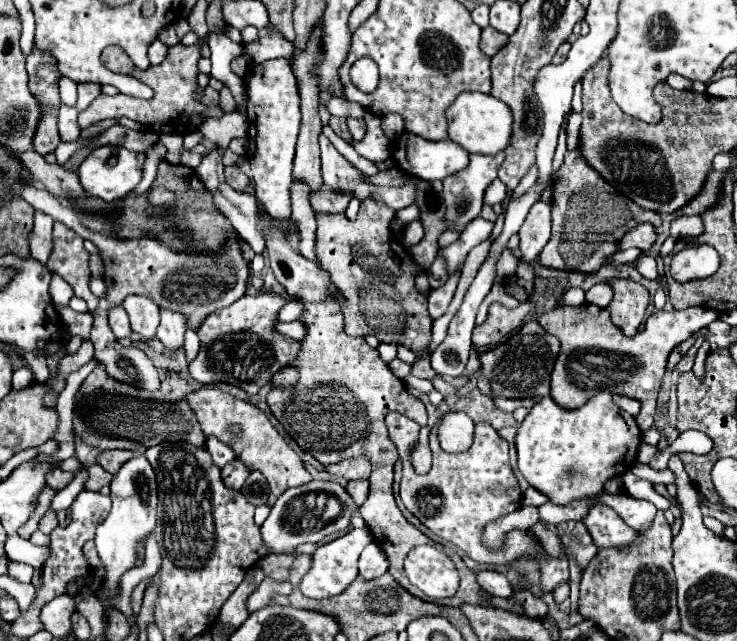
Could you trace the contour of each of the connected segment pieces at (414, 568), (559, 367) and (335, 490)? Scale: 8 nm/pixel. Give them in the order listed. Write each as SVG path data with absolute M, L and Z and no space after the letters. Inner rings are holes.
M436 546L412 548L404 560L404 570L426 596L452 596L458 588L456 566Z
M582 304L576 308L554 306L538 318L542 328L560 340L560 354L552 370L550 396L560 408L566 410L580 408L598 392L634 398L642 404L642 432L646 432L654 424L656 394L662 384L668 354L674 346L678 346L680 342L696 334L702 326L708 326L714 320L718 320L718 314L704 306L669 312L658 311L646 320L644 330L638 330L634 336L626 336L616 324L612 324L608 312L594 304Z
M312 480L312 482L304 484L304 486L288 488L276 500L276 504L270 510L270 516L266 518L266 522L260 528L262 542L272 554L284 554L284 552L288 552L288 550L292 550L292 548L296 548L300 544L306 544L306 542L320 542L328 534L344 530L350 524L350 514L352 514L354 508L356 506L352 504L352 498L348 496L348 492L340 484L336 484L332 480L328 480L328 482ZM328 496L336 498L340 502L340 506L342 506L342 510L340 510L340 514L336 518L322 518L322 514L326 510Z

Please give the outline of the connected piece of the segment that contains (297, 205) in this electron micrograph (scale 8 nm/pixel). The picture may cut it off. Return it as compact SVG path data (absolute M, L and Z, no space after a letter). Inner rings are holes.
M296 182L290 188L290 192L292 192L292 218L294 218L294 222L300 228L300 254L318 264L316 256L312 256L312 252L314 252L316 218L314 218L312 206L308 202L308 190L304 190L302 186L304 184Z

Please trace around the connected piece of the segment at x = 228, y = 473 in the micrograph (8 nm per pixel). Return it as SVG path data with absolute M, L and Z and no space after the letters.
M232 460L232 464L226 464L222 468L222 482L230 488L230 490L240 490L244 480L248 478L250 470L244 468L244 464L240 464L238 460Z

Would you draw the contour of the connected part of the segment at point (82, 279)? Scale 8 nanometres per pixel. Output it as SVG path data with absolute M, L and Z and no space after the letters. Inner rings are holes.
M54 222L52 230L52 254L46 262L48 270L62 276L74 290L78 298L88 302L90 312L96 310L98 298L90 292L92 272L88 268L88 250L84 248L84 238L80 238L74 230L64 224Z

